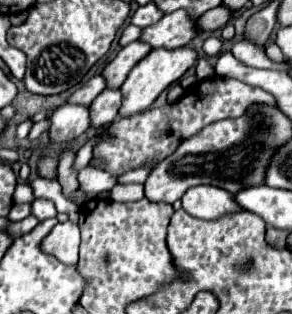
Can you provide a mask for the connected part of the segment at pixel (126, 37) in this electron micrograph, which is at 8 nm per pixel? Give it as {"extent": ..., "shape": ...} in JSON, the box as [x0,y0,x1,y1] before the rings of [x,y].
{"extent":[119,24,142,47],"shape":[[[132,24],[128,25],[124,29],[119,39],[119,44],[123,47],[132,41],[138,40],[140,38],[141,32],[142,30],[139,27],[134,26]]]}

